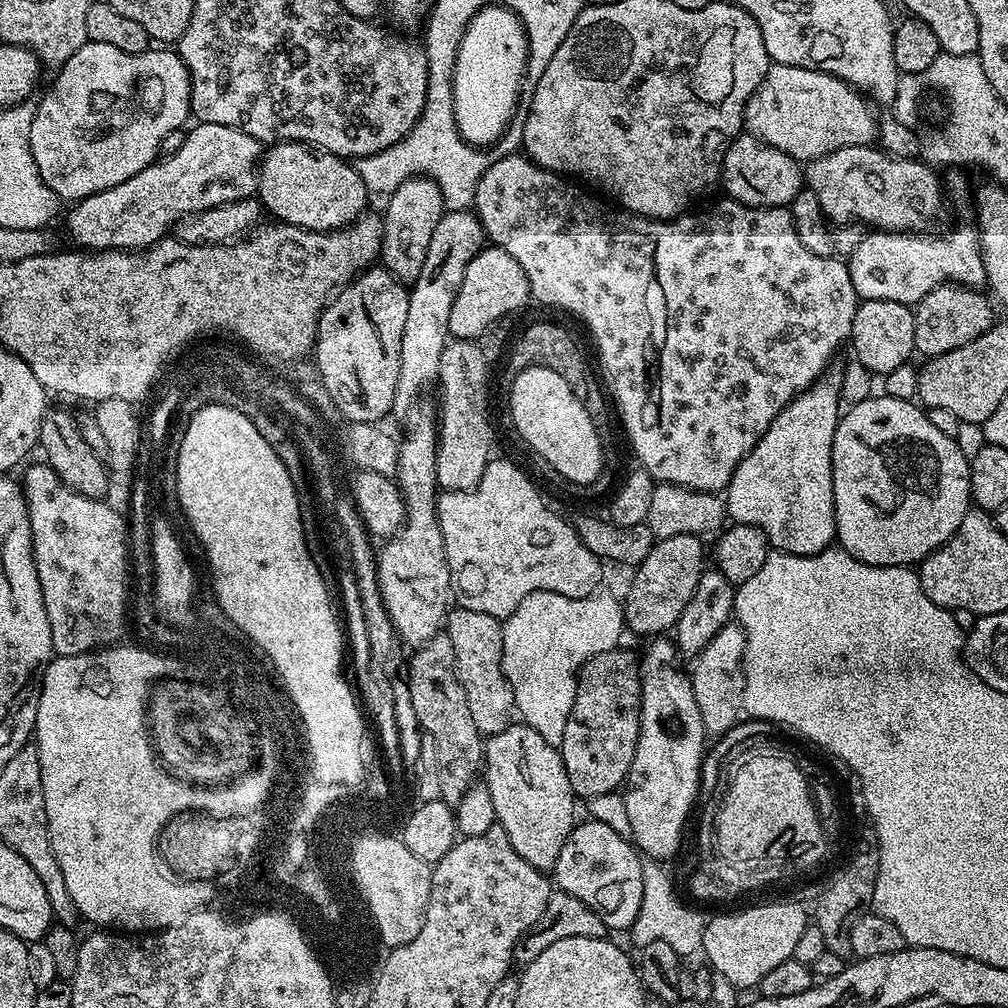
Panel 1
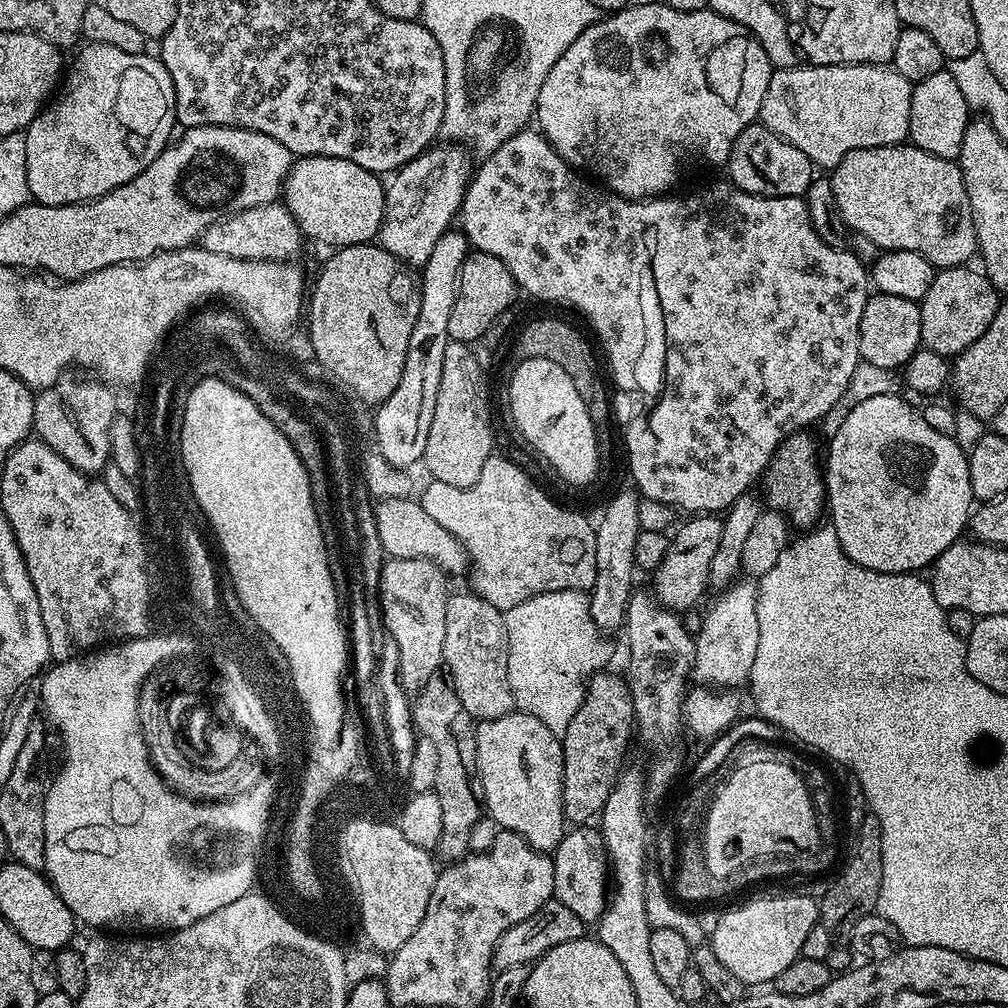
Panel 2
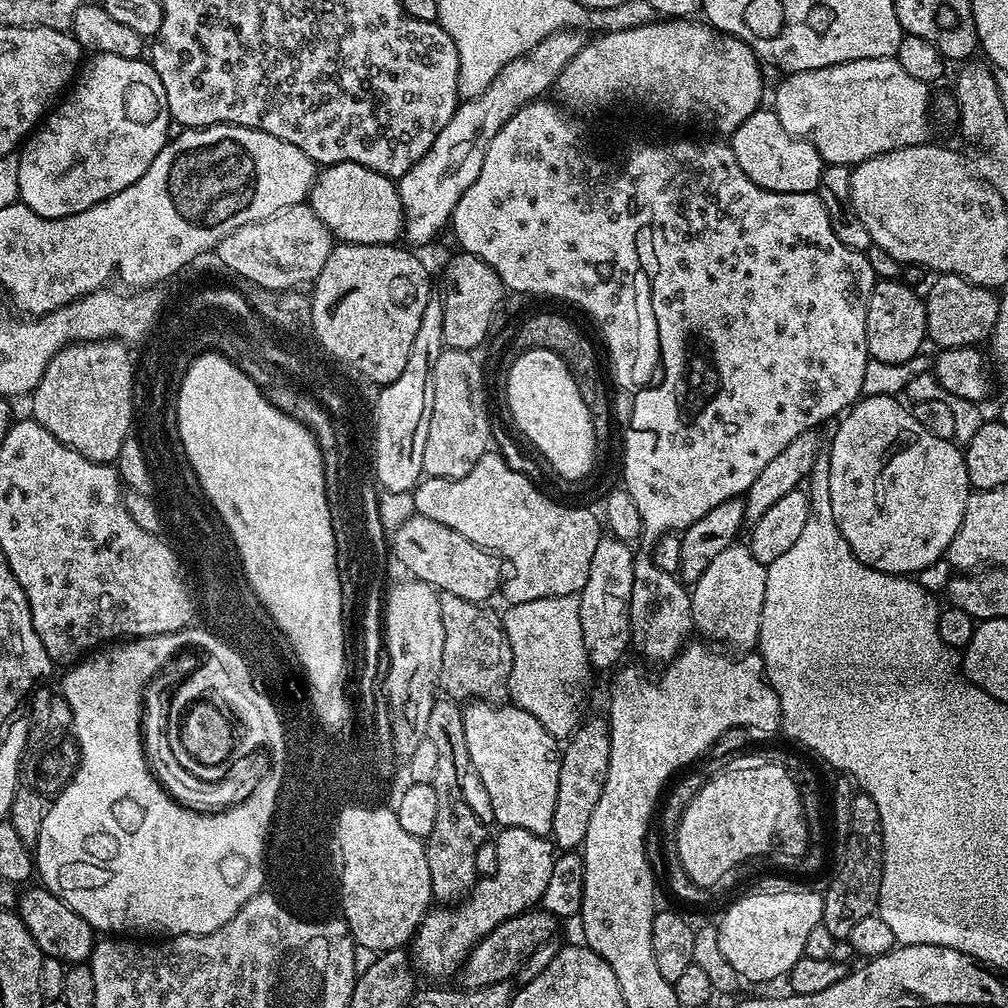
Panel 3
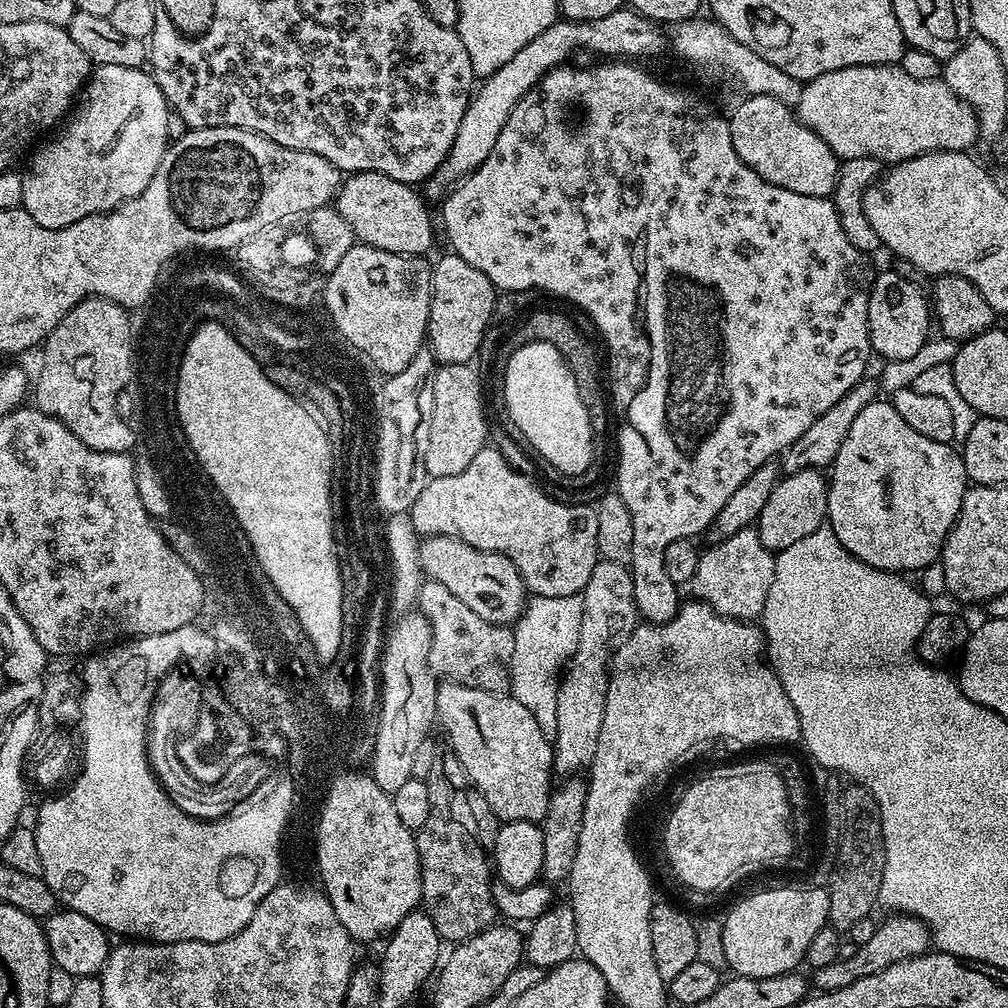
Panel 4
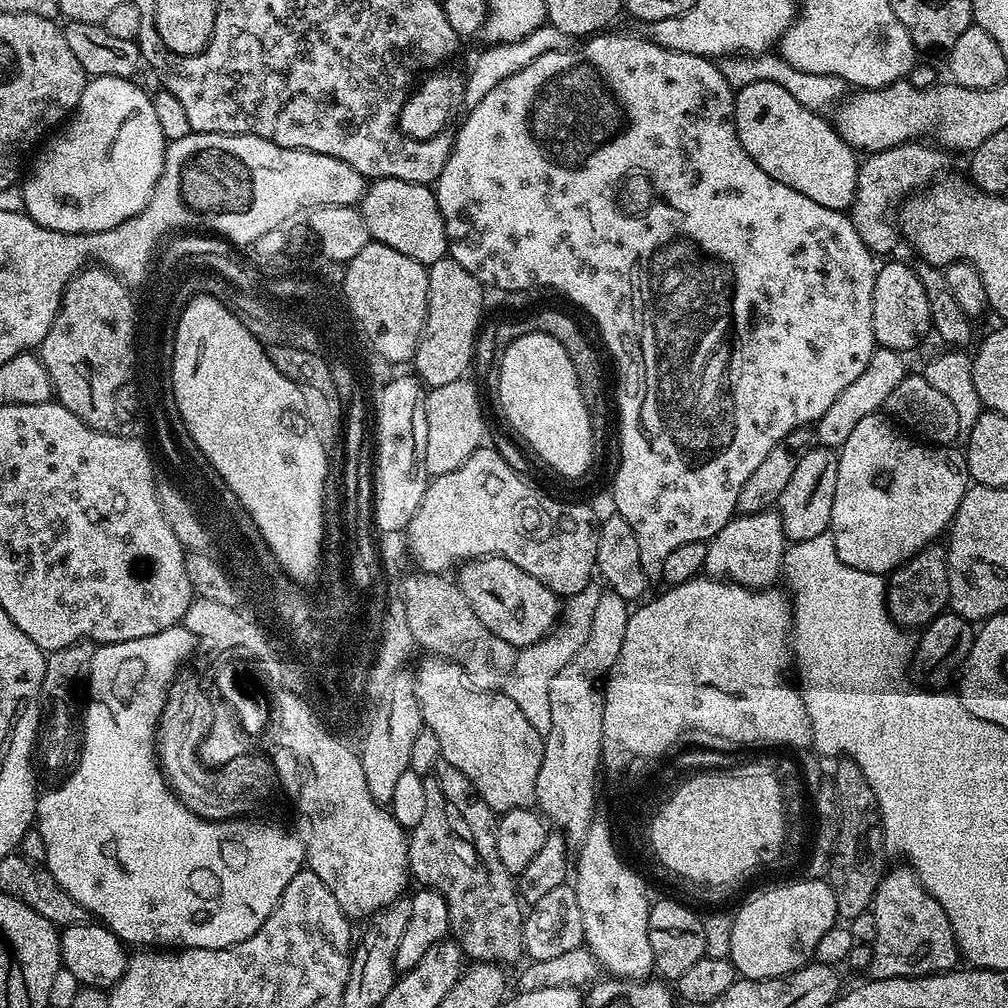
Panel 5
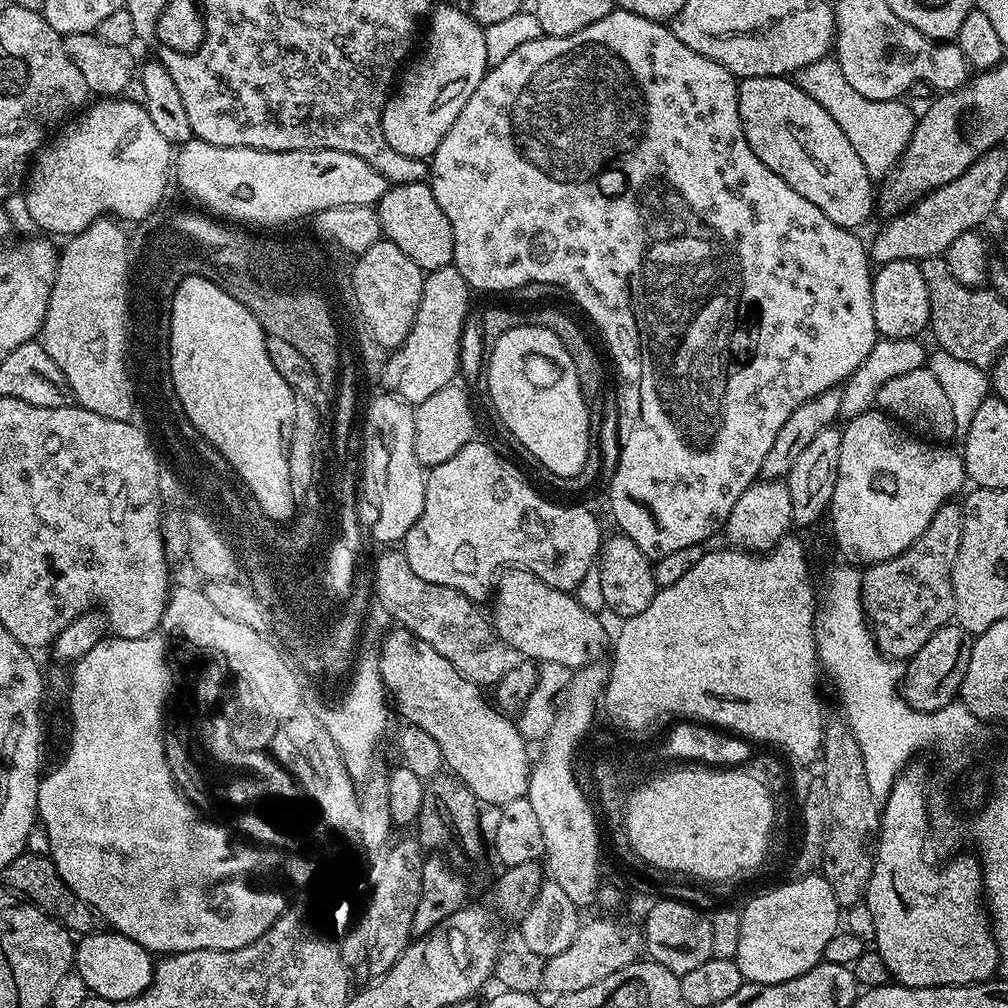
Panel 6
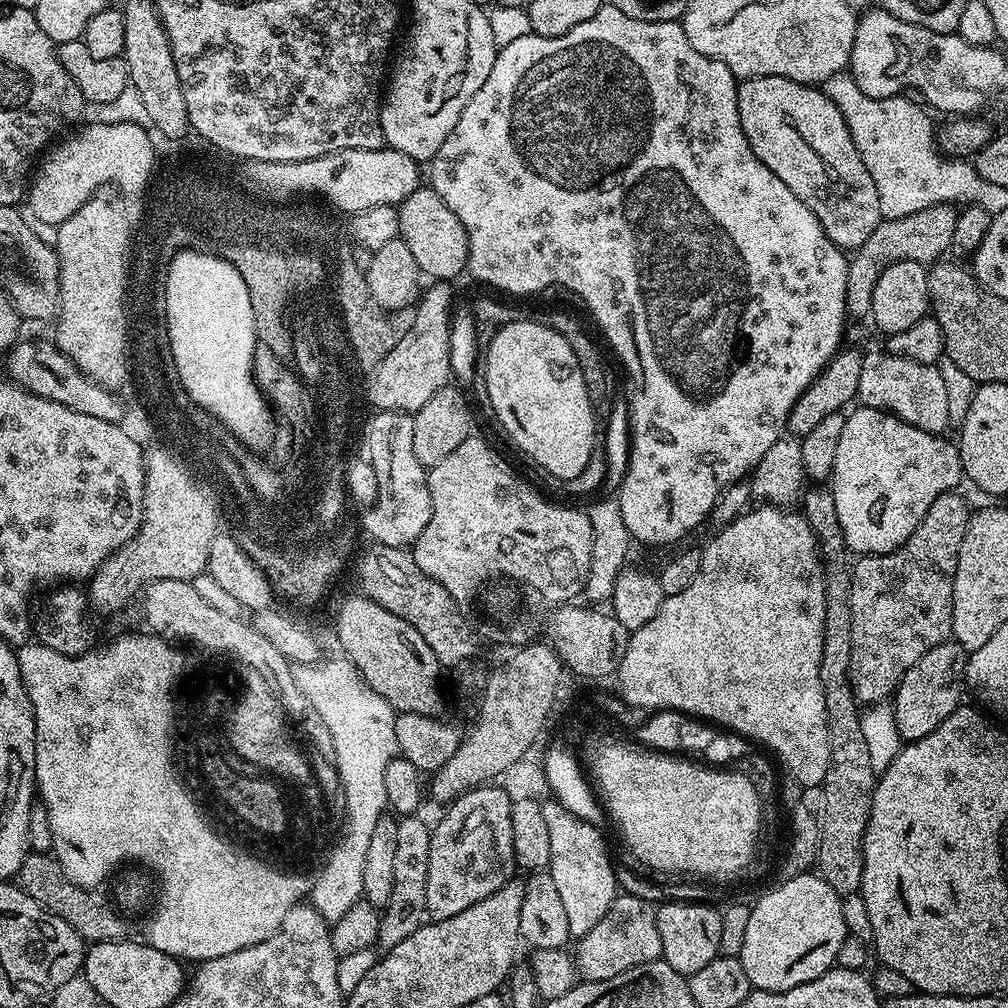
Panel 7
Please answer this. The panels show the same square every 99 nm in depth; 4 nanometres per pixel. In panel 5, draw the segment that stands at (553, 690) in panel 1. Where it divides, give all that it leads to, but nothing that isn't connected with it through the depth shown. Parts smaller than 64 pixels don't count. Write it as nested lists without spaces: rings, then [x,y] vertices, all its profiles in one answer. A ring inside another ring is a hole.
[[[593,582],[578,590],[578,594],[567,597],[555,629],[538,642],[517,651],[514,670],[510,670],[508,675],[506,691],[510,698],[514,698],[518,710],[522,710],[526,722],[530,722],[530,726],[542,734],[550,730],[550,682],[554,682],[554,674],[558,674],[558,670],[562,670],[562,666],[566,666],[566,662],[570,662],[570,658],[582,650],[590,634],[594,609],[598,606],[601,591],[601,585]]]

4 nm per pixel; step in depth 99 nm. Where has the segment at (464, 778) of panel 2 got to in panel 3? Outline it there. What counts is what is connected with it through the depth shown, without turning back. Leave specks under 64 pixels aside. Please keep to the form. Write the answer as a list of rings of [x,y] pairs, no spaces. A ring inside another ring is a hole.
[[[451,698],[437,699],[430,710],[430,722],[426,722],[426,739],[438,749],[438,770],[434,770],[431,786],[438,798],[438,815],[434,818],[434,830],[424,840],[426,862],[430,866],[430,886],[433,901],[452,906],[467,896],[475,886],[478,875],[475,870],[475,854],[486,840],[484,824],[470,801],[464,797],[464,784],[456,767],[467,757],[466,734],[462,730],[464,717],[461,705]]]

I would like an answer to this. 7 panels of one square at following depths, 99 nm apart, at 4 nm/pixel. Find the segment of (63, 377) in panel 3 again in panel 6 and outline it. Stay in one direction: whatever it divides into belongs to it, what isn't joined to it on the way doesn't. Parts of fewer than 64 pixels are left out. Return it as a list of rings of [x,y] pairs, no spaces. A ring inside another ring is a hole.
[[[112,218],[95,220],[86,230],[67,237],[65,244],[68,245],[61,247],[58,252],[56,277],[50,290],[42,329],[46,354],[50,354],[50,358],[58,362],[62,374],[66,374],[73,401],[94,414],[102,414],[102,418],[124,416],[128,412],[128,387],[121,353],[124,349],[125,321],[123,245],[129,238],[123,227]]]

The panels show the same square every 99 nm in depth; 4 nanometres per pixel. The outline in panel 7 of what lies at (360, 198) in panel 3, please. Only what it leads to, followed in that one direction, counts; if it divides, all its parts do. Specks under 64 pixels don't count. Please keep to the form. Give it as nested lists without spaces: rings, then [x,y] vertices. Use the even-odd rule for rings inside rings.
[[[421,186],[398,205],[398,222],[400,223],[399,239],[410,246],[410,254],[414,254],[414,262],[418,262],[421,273],[436,282],[452,282],[459,272],[463,273],[468,266],[468,239],[462,222],[438,198],[431,186]]]

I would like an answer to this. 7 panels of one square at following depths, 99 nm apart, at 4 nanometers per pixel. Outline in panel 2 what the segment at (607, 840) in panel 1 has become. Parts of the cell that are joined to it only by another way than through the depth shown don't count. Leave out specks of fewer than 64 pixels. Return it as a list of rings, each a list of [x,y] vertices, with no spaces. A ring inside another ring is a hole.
[[[593,825],[569,829],[552,853],[555,862],[553,899],[562,902],[585,924],[597,923],[607,908],[610,865],[604,838]]]

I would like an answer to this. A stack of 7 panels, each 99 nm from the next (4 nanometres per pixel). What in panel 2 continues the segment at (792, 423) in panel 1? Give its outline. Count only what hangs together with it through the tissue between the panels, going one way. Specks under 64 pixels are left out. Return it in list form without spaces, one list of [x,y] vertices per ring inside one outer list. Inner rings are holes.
[[[801,430],[793,436],[787,436],[772,456],[762,477],[762,496],[767,507],[771,511],[782,513],[793,529],[800,528],[796,530],[811,530],[817,527],[821,523],[820,515],[823,517],[826,512],[822,456],[821,453],[820,456],[816,453],[817,437],[807,436],[808,434]]]

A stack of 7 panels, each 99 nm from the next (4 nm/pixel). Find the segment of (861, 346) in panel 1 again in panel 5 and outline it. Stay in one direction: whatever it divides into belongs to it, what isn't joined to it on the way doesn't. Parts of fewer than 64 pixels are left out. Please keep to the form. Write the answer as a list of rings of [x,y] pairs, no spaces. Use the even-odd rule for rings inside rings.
[[[892,258],[877,267],[872,325],[877,345],[901,354],[908,354],[911,348],[918,347],[923,342],[924,335],[930,332],[930,302],[926,298],[926,290],[922,290],[922,282],[918,282],[915,267],[911,263],[899,264],[896,258]]]

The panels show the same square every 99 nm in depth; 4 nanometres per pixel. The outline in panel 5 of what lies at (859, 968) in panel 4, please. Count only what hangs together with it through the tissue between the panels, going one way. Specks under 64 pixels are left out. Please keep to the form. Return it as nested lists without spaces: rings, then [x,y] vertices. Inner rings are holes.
[[[907,866],[889,871],[880,880],[876,897],[872,899],[870,909],[874,922],[878,922],[878,934],[874,934],[872,961],[868,967],[871,979],[906,978],[907,976],[929,976],[935,972],[951,972],[957,967],[958,949],[946,912],[933,896],[920,884],[915,872]]]

